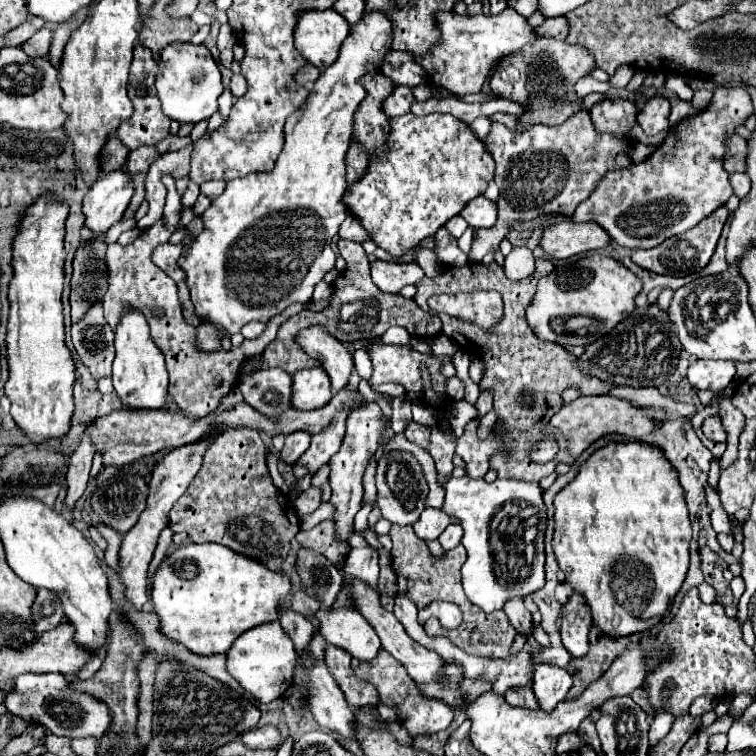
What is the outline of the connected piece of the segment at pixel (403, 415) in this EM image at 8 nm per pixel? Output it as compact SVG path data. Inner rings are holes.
M400 395L392 399L392 431L404 433L406 425L412 421L412 403Z

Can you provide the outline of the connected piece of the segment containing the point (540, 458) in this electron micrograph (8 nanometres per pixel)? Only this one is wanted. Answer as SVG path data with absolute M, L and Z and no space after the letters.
M540 439L536 449L530 453L530 457L536 463L548 463L554 459L556 451L558 451L558 445L554 443L554 439Z

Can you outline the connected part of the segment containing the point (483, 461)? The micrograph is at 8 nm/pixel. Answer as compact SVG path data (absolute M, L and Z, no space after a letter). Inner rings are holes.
M470 421L464 429L464 435L458 439L456 453L466 461L468 475L472 479L482 479L488 471L488 459L492 453L504 449L504 441L500 437L488 435L488 439L480 441L476 437L478 421Z

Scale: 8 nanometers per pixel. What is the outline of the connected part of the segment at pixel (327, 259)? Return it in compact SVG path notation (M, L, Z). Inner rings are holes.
M364 13L364 19L354 25L350 37L342 43L338 59L318 77L306 103L286 121L286 145L272 173L250 173L230 181L226 191L202 213L204 231L194 239L188 255L178 259L178 265L186 271L194 311L202 321L220 325L226 331L240 331L250 321L266 323L290 303L310 301L314 287L334 267L336 255L330 247L330 239L348 217L348 209L342 201L346 193L344 155L350 147L352 115L366 97L366 89L358 79L368 71L380 69L384 55L390 51L390 37L392 27L382 13Z

